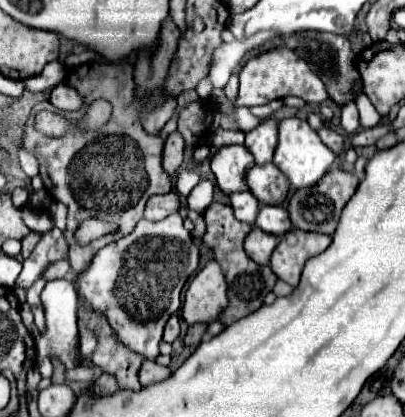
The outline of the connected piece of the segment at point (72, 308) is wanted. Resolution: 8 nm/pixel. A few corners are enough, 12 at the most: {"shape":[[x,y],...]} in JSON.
{"shape":[[70,280],[42,290],[46,334],[36,336],[38,358],[58,356],[78,366],[78,306]]}

